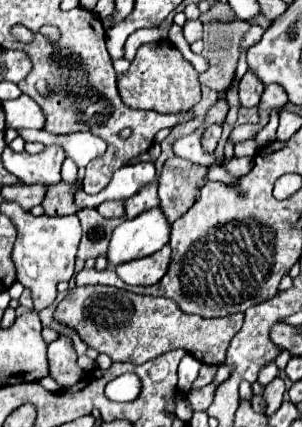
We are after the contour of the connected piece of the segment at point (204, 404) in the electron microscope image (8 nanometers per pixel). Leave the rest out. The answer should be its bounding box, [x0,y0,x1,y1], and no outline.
[187,384,214,411]

